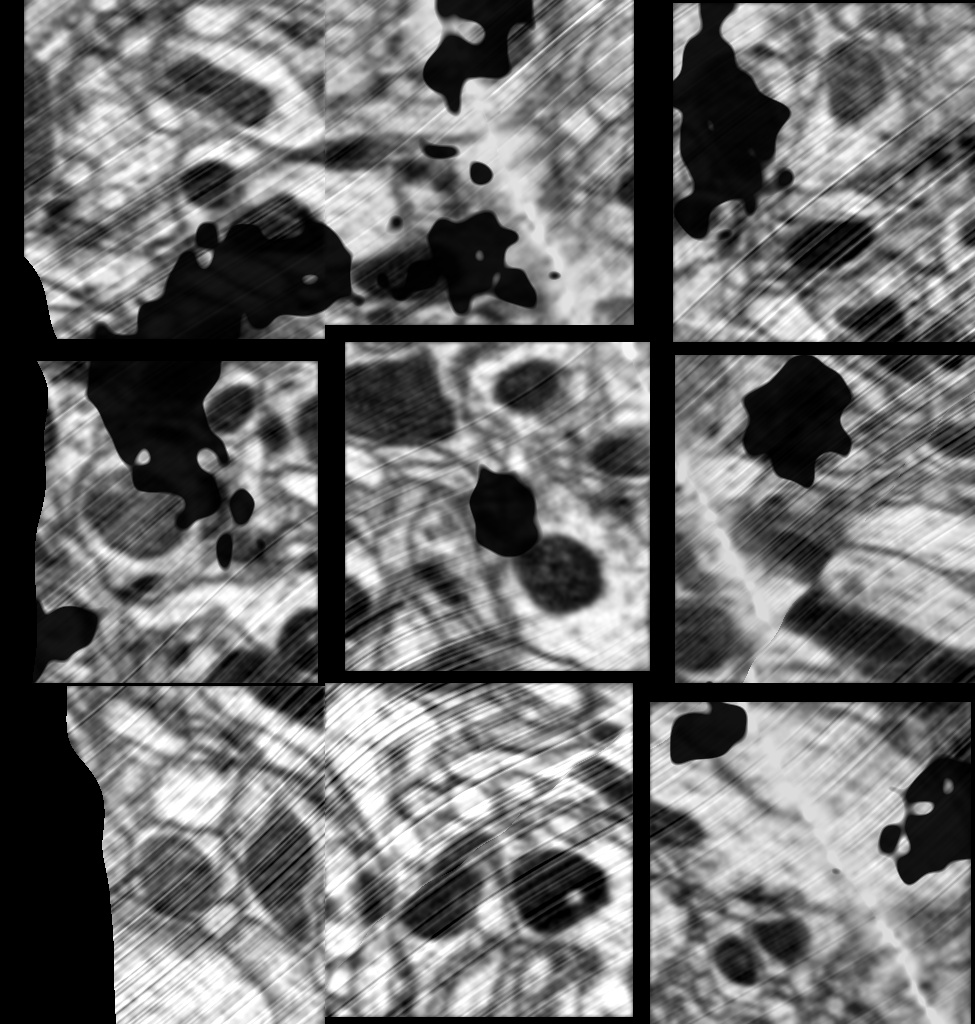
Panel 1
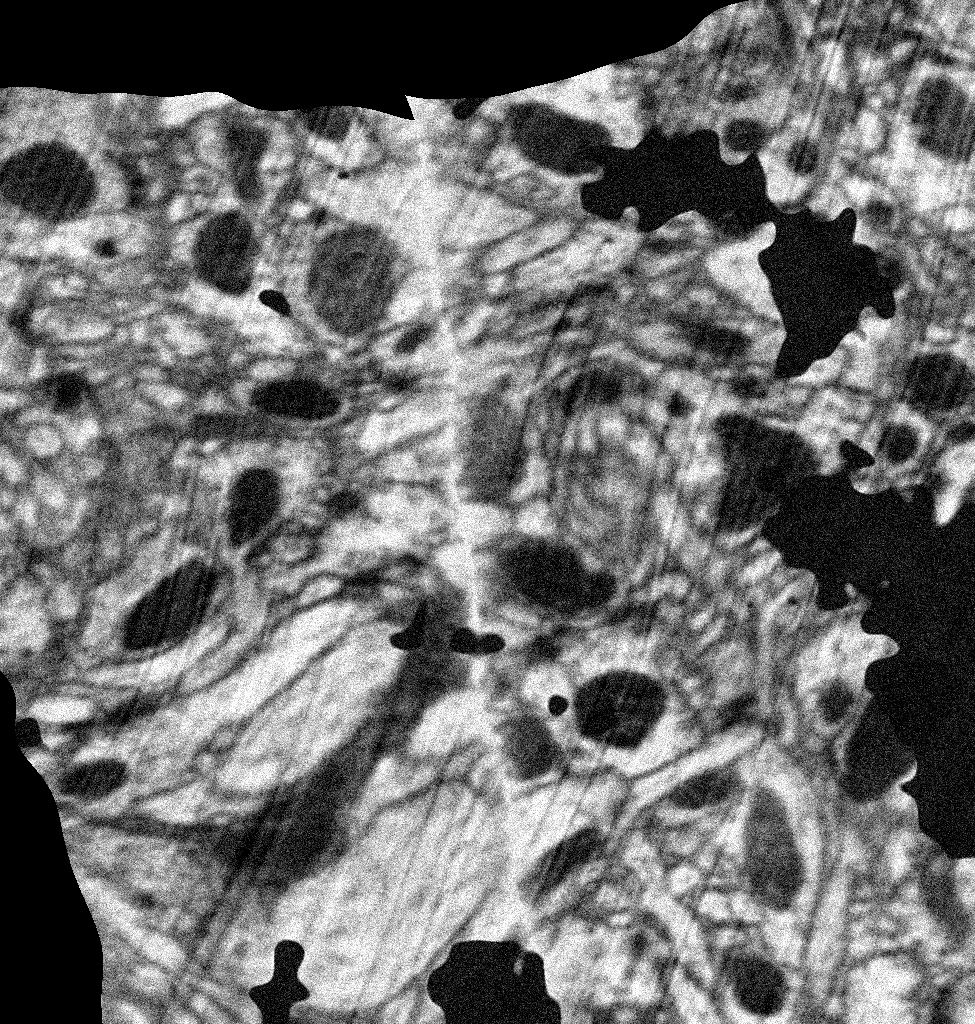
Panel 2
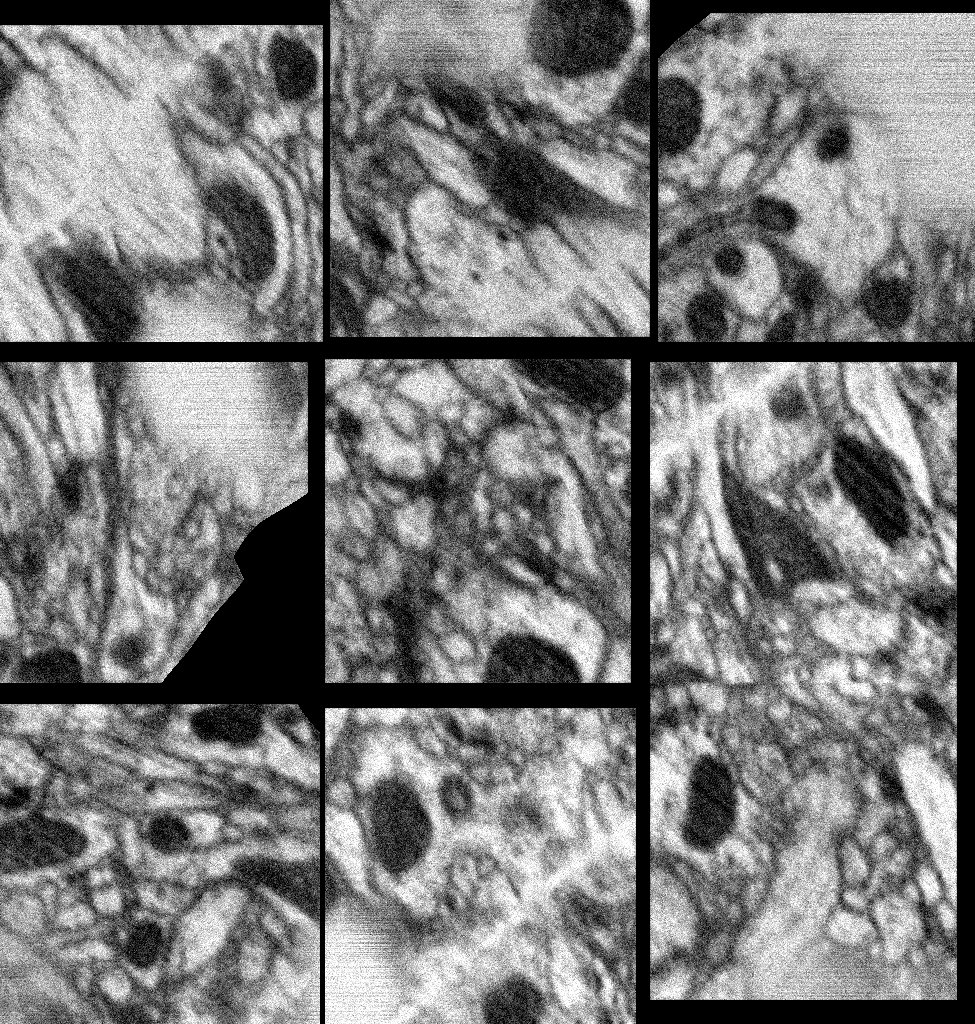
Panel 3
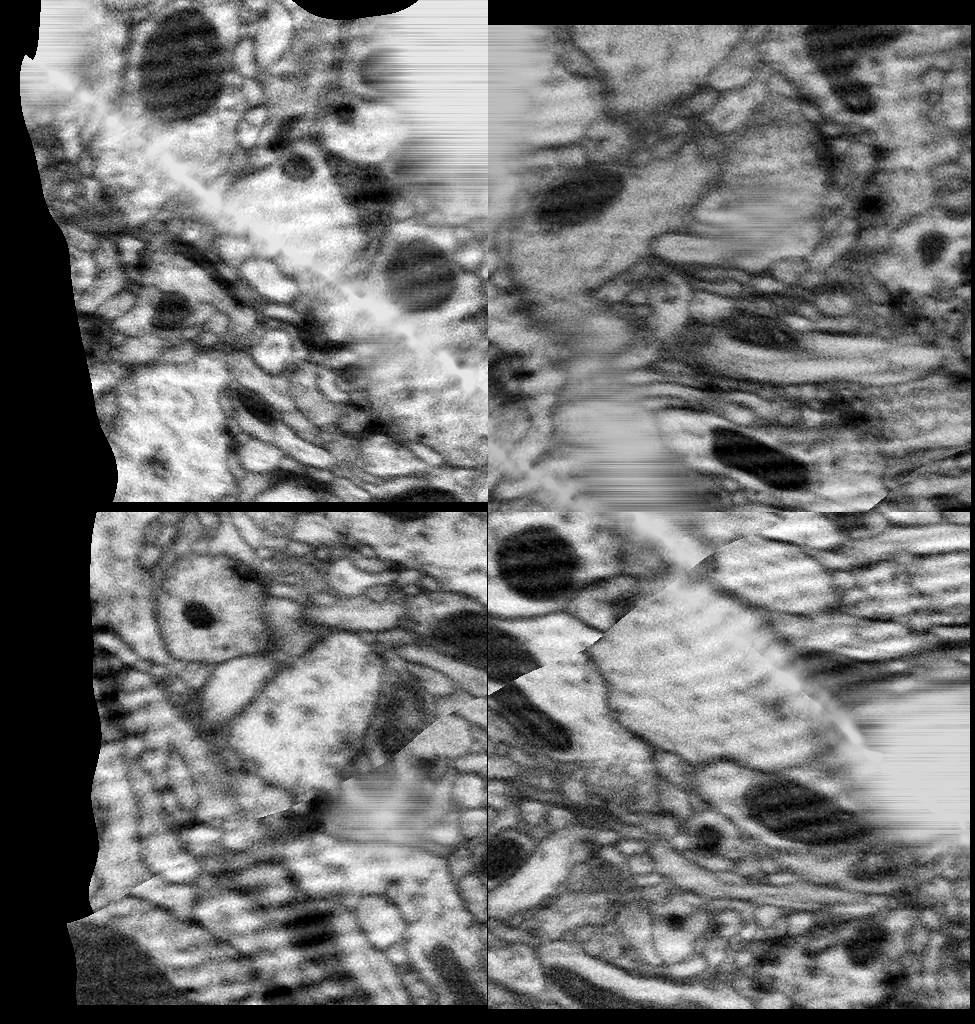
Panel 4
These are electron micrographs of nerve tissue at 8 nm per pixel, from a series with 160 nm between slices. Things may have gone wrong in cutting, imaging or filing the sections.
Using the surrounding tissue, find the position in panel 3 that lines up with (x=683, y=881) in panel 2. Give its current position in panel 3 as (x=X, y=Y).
(x=82, y=919)

